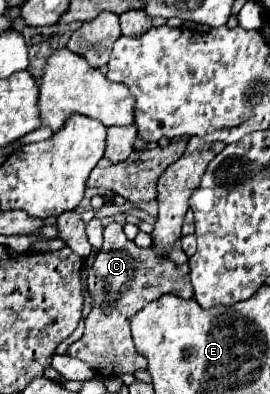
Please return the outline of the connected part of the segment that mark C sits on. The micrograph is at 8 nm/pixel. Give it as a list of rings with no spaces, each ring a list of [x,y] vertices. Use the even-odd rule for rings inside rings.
[[[110,223],[104,229],[104,247],[88,273],[88,289],[94,297],[94,309],[86,317],[84,335],[70,345],[68,355],[86,361],[104,377],[146,369],[146,357],[134,349],[130,335],[130,319],[134,313],[166,293],[174,293],[182,299],[194,297],[188,263],[176,265],[168,257],[156,255],[152,249],[140,249],[134,241],[126,239],[120,223]]]

